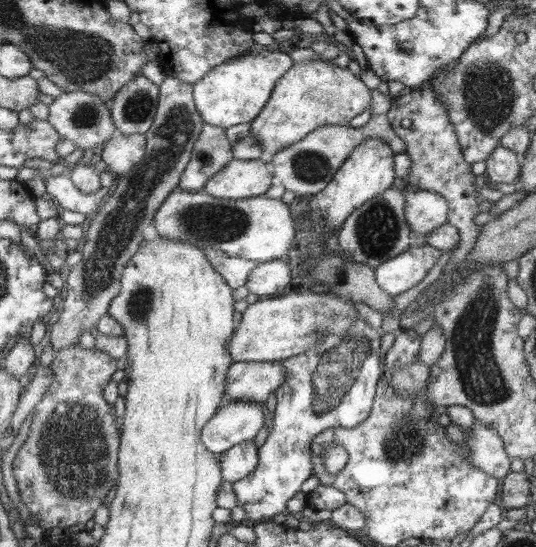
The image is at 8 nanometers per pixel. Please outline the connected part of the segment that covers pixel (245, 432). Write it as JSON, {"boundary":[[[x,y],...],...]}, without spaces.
{"boundary":[[[234,401],[219,408],[218,413],[202,430],[207,449],[216,455],[231,447],[253,441],[263,426],[261,403]]]}

